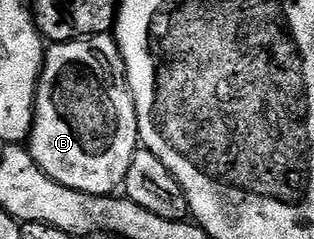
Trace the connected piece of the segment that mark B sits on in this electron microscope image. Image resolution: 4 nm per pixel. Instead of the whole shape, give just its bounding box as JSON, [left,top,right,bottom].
[30,33,139,196]

